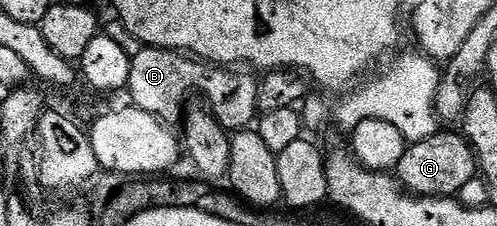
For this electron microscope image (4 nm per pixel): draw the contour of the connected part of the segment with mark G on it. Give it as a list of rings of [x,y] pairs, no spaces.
[[[442,129],[424,141],[409,144],[396,168],[396,178],[409,194],[432,199],[457,196],[478,174],[478,160],[469,141],[454,129]]]

